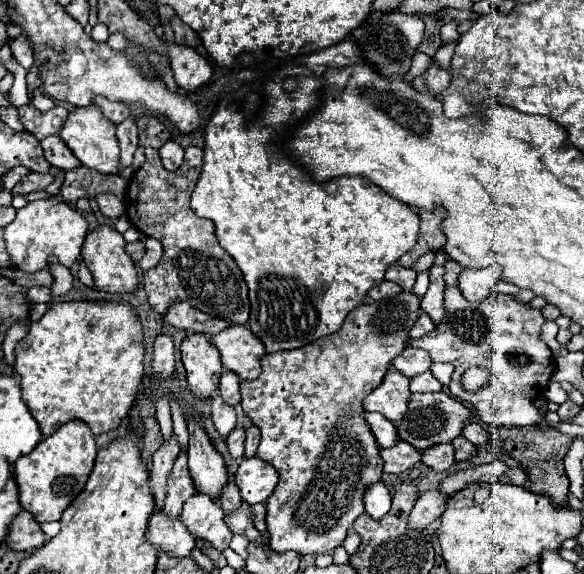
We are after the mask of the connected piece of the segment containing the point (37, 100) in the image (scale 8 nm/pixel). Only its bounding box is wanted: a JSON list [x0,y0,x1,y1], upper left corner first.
[31,88,55,112]

